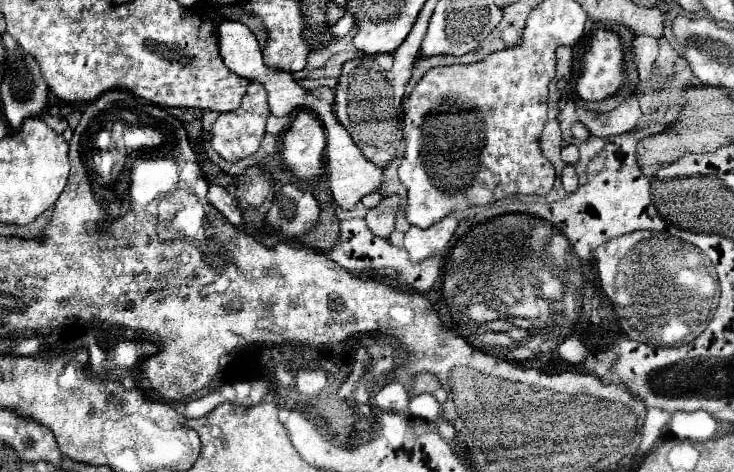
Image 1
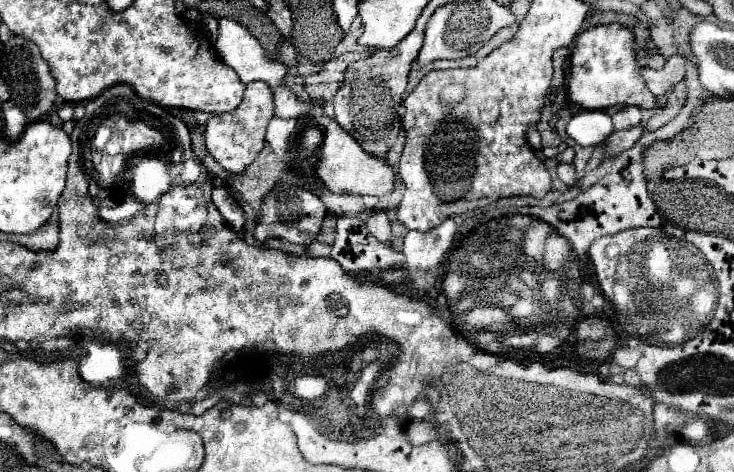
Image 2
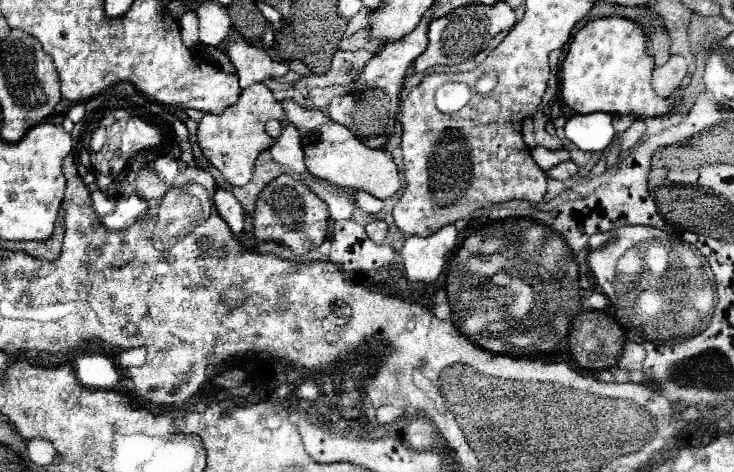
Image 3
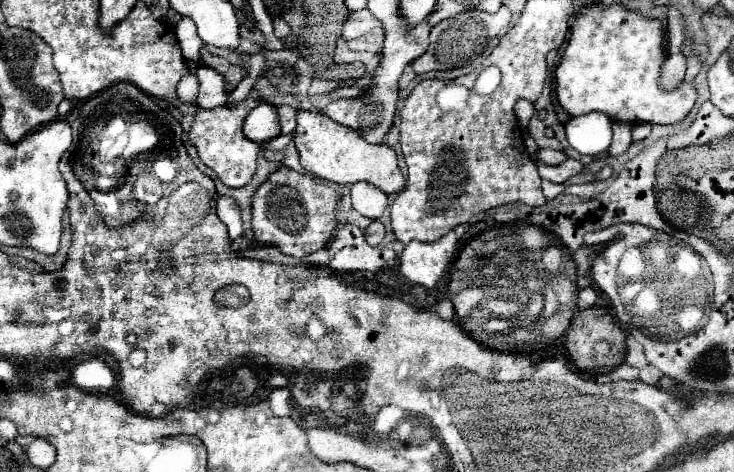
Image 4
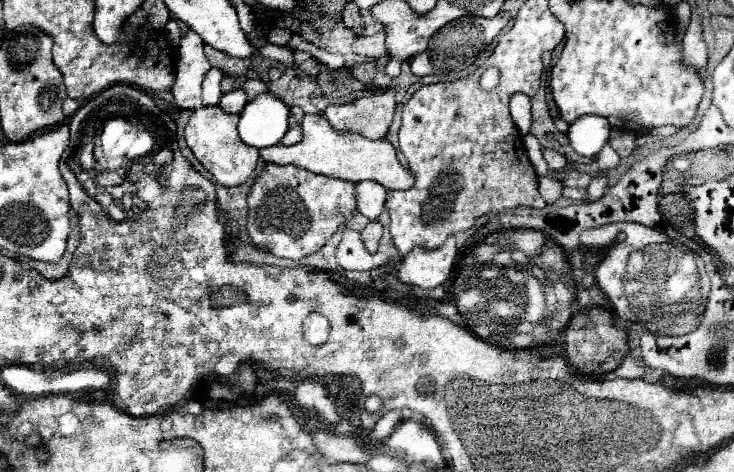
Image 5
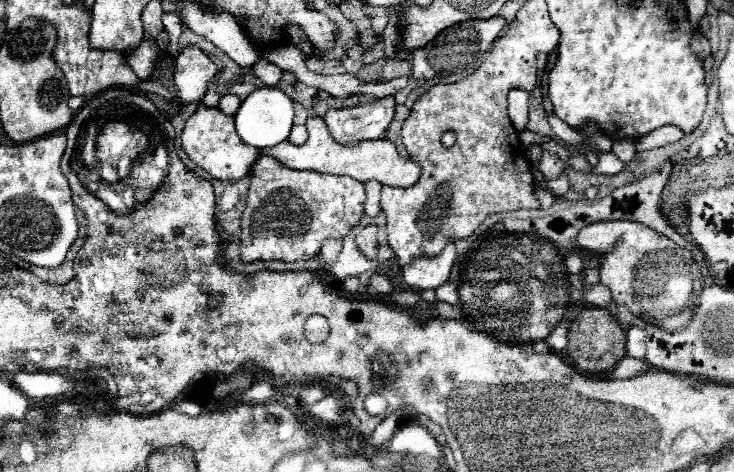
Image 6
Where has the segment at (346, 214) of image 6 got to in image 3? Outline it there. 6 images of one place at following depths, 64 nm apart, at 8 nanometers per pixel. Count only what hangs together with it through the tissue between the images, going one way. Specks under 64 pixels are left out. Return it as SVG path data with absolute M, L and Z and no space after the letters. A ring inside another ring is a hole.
M286 174L270 182L256 202L254 210L256 240L282 242L290 246L296 254L306 254L308 250L320 246L326 240L326 228L328 228L328 206L324 204L324 200L320 200L312 190L308 190L304 184L298 184Z

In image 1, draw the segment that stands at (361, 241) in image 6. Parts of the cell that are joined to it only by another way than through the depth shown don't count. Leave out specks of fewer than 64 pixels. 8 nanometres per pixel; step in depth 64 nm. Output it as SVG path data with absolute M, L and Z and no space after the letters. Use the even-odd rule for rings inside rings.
M398 194L386 196L376 208L368 210L368 214L366 214L368 228L380 238L388 238L390 232L394 230L396 214L400 212L400 208L402 208L402 198Z

